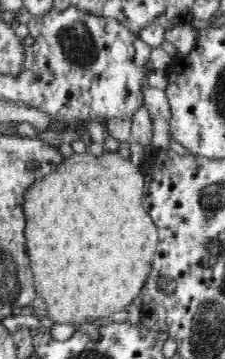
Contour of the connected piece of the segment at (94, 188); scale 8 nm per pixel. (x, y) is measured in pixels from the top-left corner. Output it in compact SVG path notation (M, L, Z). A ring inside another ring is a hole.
M117 152L102 153L98 157L90 153L76 153L60 162L55 170L43 178L37 179L31 187L25 191L23 201L23 212L25 215L25 244L29 256L32 275L34 276L34 287L36 295L40 295L44 302L48 315L54 323L69 323L70 325L82 325L85 322L91 323L99 317L112 317L113 313L122 311L138 296L145 284L148 274L151 272L150 265L155 255L159 241L157 227L150 215L144 209L142 199L144 197L144 174L140 166L132 163L130 158L124 159Z

